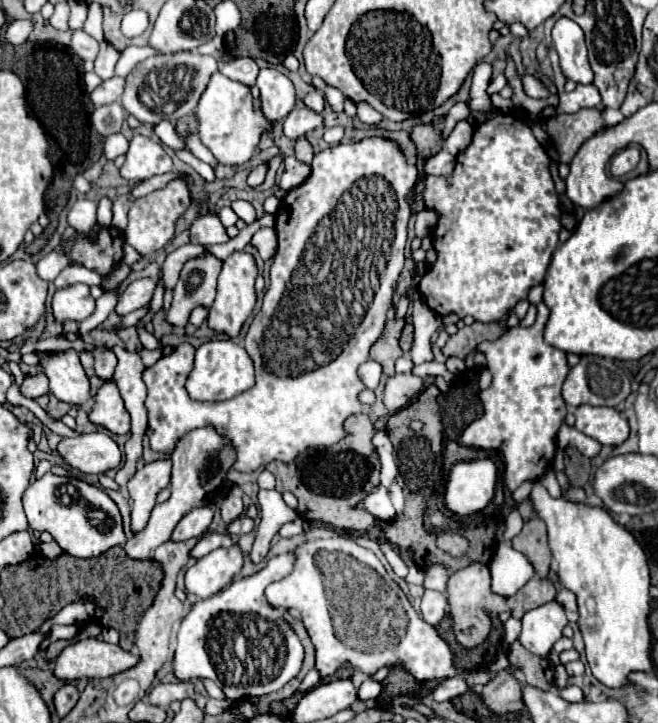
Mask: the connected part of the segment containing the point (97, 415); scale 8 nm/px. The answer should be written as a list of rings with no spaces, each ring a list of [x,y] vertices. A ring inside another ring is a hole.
[[[103,384],[101,390],[95,394],[95,404],[89,410],[91,422],[111,430],[113,434],[127,434],[131,428],[129,412],[123,406],[119,390],[115,384]]]

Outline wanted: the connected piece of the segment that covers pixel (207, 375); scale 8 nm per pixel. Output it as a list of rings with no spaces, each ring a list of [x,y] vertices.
[[[211,340],[197,348],[195,366],[187,380],[187,392],[195,400],[221,402],[229,400],[255,384],[255,368],[247,350],[231,340]]]

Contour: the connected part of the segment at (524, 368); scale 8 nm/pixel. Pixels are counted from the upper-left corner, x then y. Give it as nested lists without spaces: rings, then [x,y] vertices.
[[[545,302],[537,304],[537,320],[535,320],[533,326],[529,326],[529,328],[521,328],[521,326],[511,328],[499,340],[479,344],[465,358],[466,366],[473,367],[475,353],[482,352],[485,354],[487,368],[493,374],[493,382],[491,382],[491,388],[479,392],[479,398],[485,406],[485,414],[465,428],[465,432],[461,436],[461,442],[465,446],[471,446],[471,448],[501,452],[503,460],[505,460],[505,484],[507,484],[509,490],[515,490],[525,480],[537,480],[539,476],[545,474],[545,470],[553,462],[559,424],[567,414],[567,404],[561,398],[561,386],[563,386],[563,382],[569,374],[569,364],[567,364],[567,354],[563,350],[553,348],[543,338],[543,330],[545,330],[545,324],[549,320],[549,314],[551,314],[551,310],[547,308]]]

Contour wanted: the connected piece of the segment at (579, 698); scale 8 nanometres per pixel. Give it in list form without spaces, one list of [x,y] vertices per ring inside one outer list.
[[[567,686],[567,688],[561,690],[559,694],[561,694],[567,702],[585,702],[585,696],[583,696],[581,688],[577,688],[577,686]]]

